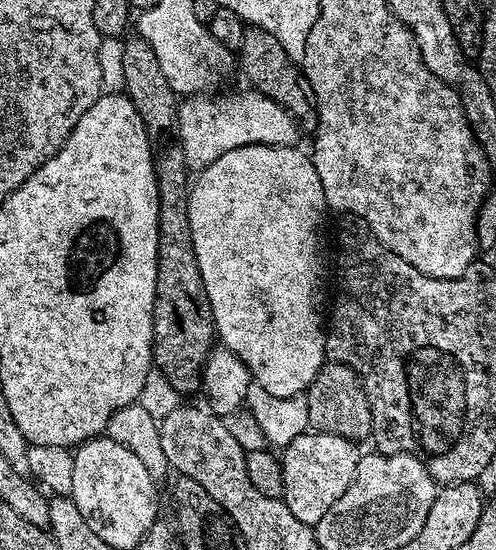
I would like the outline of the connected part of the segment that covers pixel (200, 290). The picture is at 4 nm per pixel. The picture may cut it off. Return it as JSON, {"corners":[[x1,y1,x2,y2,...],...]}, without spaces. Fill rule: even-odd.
{"corners":[[139,35,130,37,122,44,123,92,134,103,146,127,158,183,158,279,152,316,152,359,155,368,170,379,170,385,181,395,188,395,201,388,204,364,217,340,216,320,210,311,210,299,206,299,202,271,198,271,198,259,194,255,188,218,190,170,180,146,178,94,170,87,166,75,162,75,162,67,150,43]]}

